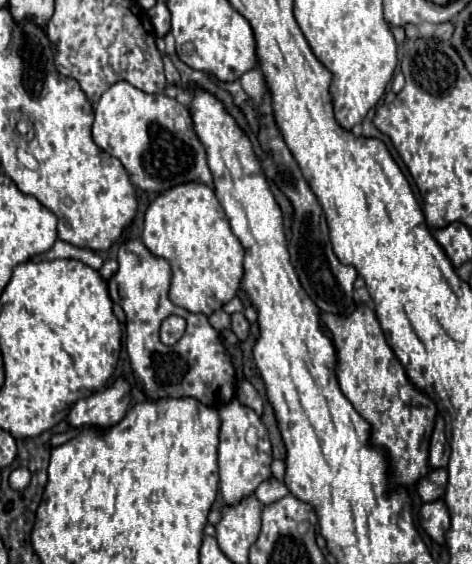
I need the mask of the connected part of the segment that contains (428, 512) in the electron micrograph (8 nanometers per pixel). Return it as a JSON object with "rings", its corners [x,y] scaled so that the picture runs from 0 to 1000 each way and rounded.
{"rings":[[[941,885],[894,895],[886,924],[907,952],[915,952],[924,963],[941,963],[945,941],[953,938],[953,913],[945,906]]]}

